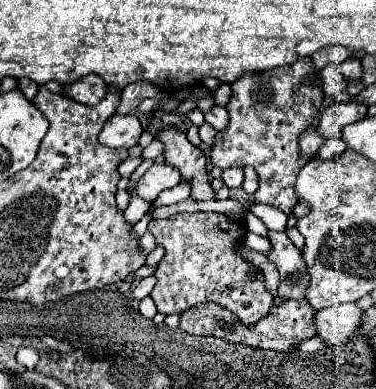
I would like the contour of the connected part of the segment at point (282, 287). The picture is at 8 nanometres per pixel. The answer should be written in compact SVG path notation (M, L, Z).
M269 232L269 240L273 244L273 252L269 254L269 260L275 264L279 278L281 278L277 296L289 298L289 300L305 300L305 286L309 286L309 272L301 258L301 250L287 238L285 232Z

